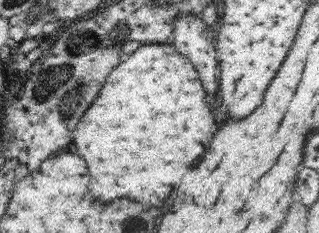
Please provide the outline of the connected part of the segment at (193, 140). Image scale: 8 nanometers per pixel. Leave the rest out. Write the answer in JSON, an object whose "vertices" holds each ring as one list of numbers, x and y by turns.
{"vertices":[[168,43,140,44,128,60,120,62,104,84,92,108,86,110,76,130,72,132,76,152,88,162,90,170,90,192,102,202,116,198,132,198,140,204,162,206,172,190,180,184,182,176,198,162,216,132,216,122,206,102,206,90,200,84,198,72,186,56,176,52]]}

